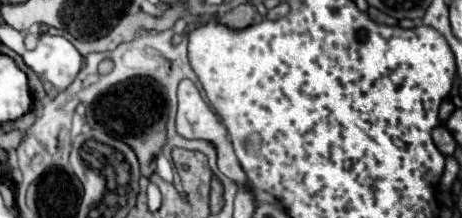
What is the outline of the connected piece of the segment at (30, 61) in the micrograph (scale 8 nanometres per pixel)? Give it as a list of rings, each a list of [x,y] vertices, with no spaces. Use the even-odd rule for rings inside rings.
[[[43,34],[35,50],[25,50],[25,54],[19,56],[35,74],[49,80],[57,90],[65,90],[83,64],[83,56],[67,38],[51,34]]]

